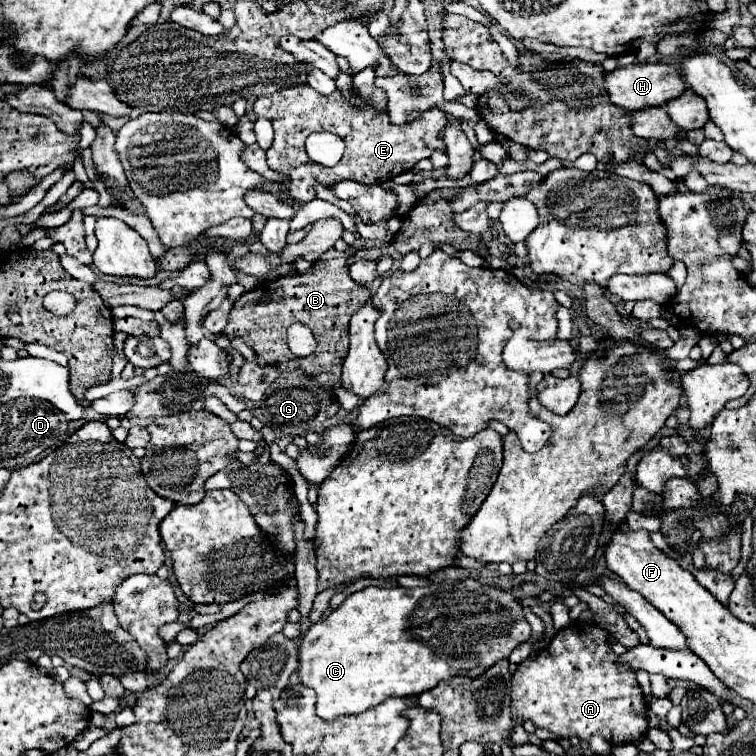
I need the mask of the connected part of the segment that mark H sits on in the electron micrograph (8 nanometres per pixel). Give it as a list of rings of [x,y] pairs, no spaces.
[[[633,63],[627,67],[617,67],[605,75],[605,91],[611,101],[627,111],[637,111],[643,107],[657,107],[685,91],[685,81],[673,65],[667,63]]]

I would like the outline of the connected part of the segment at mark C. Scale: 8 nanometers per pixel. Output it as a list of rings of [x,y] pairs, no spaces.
[[[463,577],[463,579],[445,579],[441,583],[435,583],[431,587],[415,587],[415,589],[403,589],[403,587],[365,587],[357,593],[351,593],[335,611],[331,611],[329,617],[319,619],[317,623],[313,623],[301,637],[295,639],[297,643],[297,677],[305,687],[313,687],[317,691],[317,715],[321,719],[333,721],[339,717],[347,717],[347,715],[359,715],[367,709],[377,707],[379,703],[383,703],[387,697],[407,697],[407,695],[421,695],[423,691],[433,689],[439,681],[449,679],[453,675],[471,675],[471,677],[479,677],[483,671],[487,671],[493,663],[497,663],[499,659],[505,659],[511,655],[511,651],[515,647],[519,647],[531,633],[529,623],[525,621],[523,609],[519,605],[519,601],[501,589],[495,587],[487,587],[481,585],[477,579],[471,577]]]

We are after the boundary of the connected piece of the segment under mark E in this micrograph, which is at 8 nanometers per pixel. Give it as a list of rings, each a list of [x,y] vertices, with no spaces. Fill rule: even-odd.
[[[303,85],[259,97],[253,105],[253,111],[257,117],[265,117],[273,123],[275,139],[267,149],[267,165],[273,171],[291,177],[289,195],[299,203],[315,199],[313,181],[319,181],[327,187],[341,179],[351,179],[365,185],[385,183],[399,173],[411,171],[433,151],[445,151],[445,143],[439,139],[439,131],[445,125],[445,113],[441,109],[429,109],[407,125],[393,125],[387,113],[373,113],[367,105],[361,105],[361,109],[355,111],[351,103],[343,101],[339,91],[329,97],[321,97],[311,87]],[[315,131],[329,131],[345,141],[345,155],[335,167],[326,168],[317,163],[307,163],[309,157],[305,155],[305,139]]]

